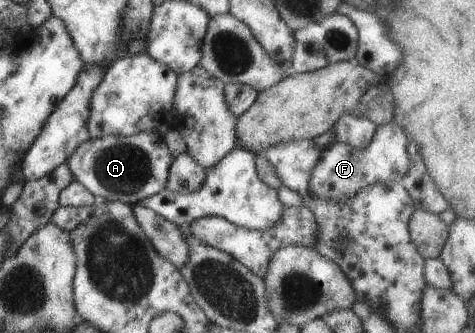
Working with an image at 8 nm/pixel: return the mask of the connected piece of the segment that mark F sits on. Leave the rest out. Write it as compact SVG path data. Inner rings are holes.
M393 121L378 126L370 144L363 149L355 149L343 142L335 142L324 148L321 159L315 164L310 177L310 190L320 198L344 202L365 186L378 183L400 182L409 169L407 153L409 139L404 129Z

